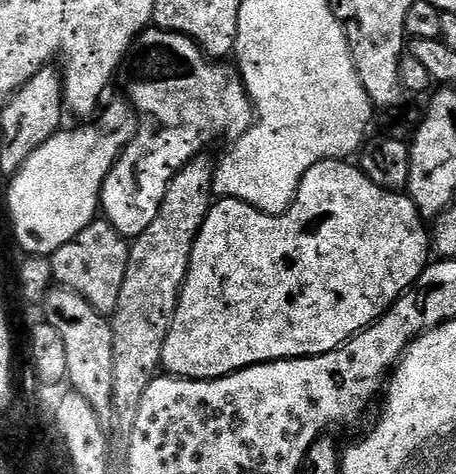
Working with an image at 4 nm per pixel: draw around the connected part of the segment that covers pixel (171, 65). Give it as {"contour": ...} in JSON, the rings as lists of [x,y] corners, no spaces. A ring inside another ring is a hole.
{"contour":[[[147,28],[138,35],[132,50],[134,67],[130,70],[130,95],[128,101],[138,112],[141,126],[136,136],[122,149],[122,155],[108,172],[102,185],[100,210],[105,221],[116,228],[122,238],[133,240],[140,237],[144,228],[156,220],[156,212],[160,212],[160,204],[164,200],[164,192],[168,184],[199,154],[209,151],[210,145],[217,138],[237,140],[244,132],[250,130],[254,123],[256,111],[250,100],[250,93],[242,83],[242,75],[233,65],[222,60],[206,57],[206,53],[188,36],[177,34],[171,30]]]}

